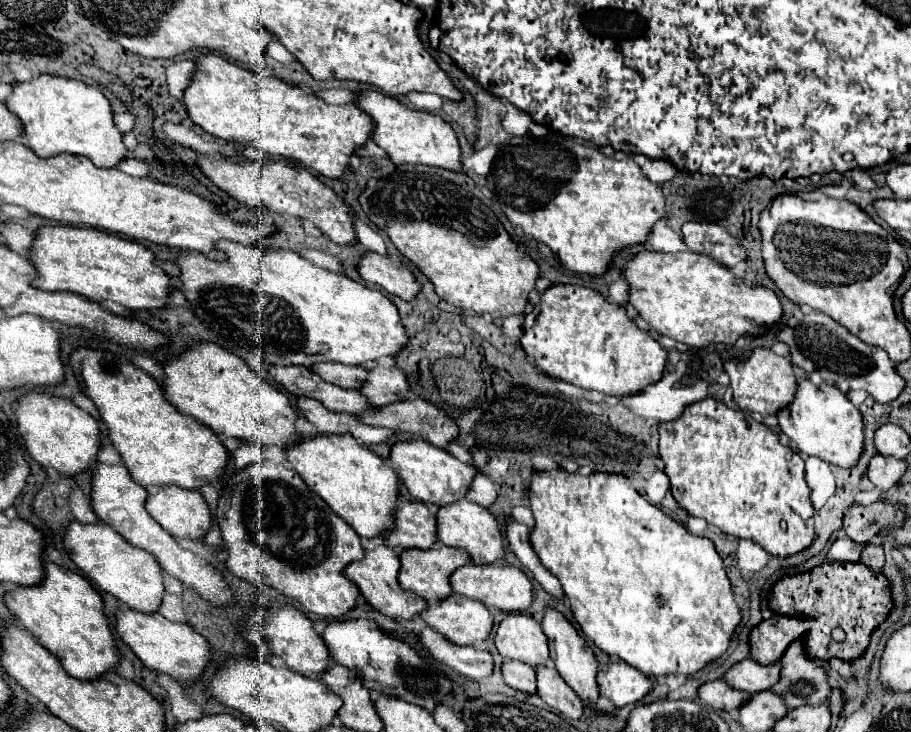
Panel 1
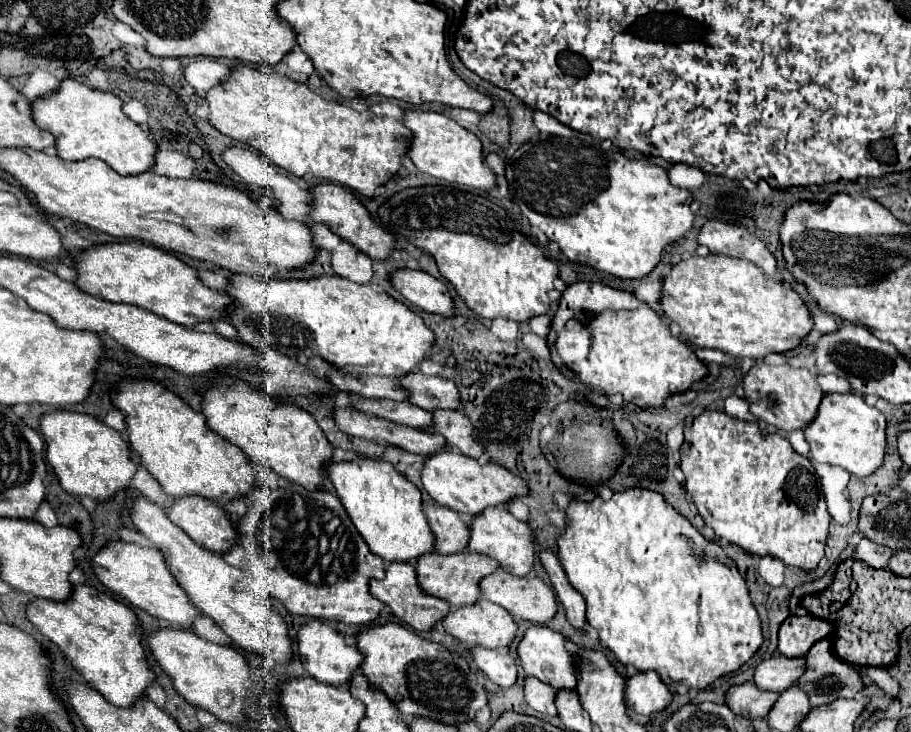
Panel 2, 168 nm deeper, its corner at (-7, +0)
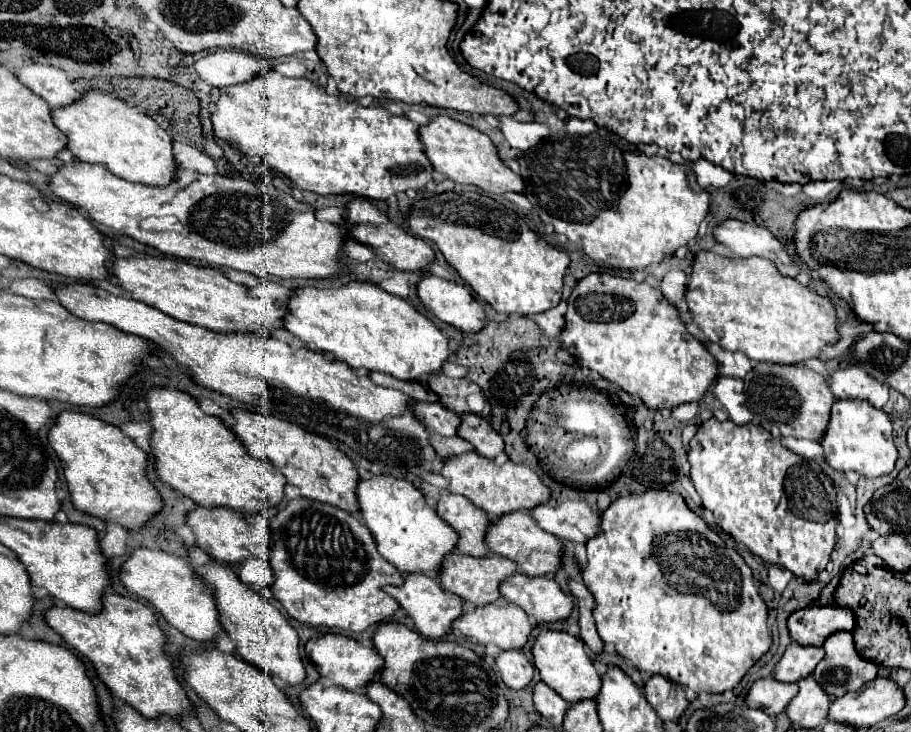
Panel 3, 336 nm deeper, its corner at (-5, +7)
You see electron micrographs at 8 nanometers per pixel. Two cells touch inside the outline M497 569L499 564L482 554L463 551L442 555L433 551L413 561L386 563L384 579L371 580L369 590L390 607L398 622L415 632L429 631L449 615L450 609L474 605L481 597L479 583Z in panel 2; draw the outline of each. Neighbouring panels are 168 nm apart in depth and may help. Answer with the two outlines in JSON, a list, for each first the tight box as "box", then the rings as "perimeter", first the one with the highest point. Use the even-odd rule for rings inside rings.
[{"box":[414,551,499,609],"perimeter":[[[433,551],[423,554],[422,557],[414,561],[414,569],[420,588],[423,588],[429,596],[436,596],[436,598],[446,600],[451,609],[457,609],[460,606],[469,604],[474,605],[481,597],[479,583],[491,572],[499,569],[499,564],[490,557],[467,551],[445,555]]]},{"box":[369,561,451,632],"perimeter":[[[415,561],[388,562],[386,563],[385,575],[383,580],[373,579],[369,583],[369,590],[377,600],[383,602],[392,611],[391,614],[396,620],[415,632],[429,631],[437,623],[441,623],[451,609],[446,600],[429,596],[423,588],[420,588],[416,571]]]}]

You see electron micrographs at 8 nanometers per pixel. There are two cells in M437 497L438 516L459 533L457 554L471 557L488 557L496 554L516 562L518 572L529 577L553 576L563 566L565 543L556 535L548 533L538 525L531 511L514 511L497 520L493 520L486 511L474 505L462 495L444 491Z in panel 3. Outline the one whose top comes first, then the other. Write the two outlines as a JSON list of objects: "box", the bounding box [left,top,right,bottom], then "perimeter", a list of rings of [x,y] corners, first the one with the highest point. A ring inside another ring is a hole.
[{"box":[436,491,493,557],"perimeter":[[[447,491],[440,495],[442,497],[436,499],[437,514],[459,533],[457,554],[488,557],[491,552],[485,539],[493,522],[490,515],[462,495]]]},{"box":[485,511,565,577],"perimeter":[[[514,511],[493,520],[485,541],[491,554],[507,557],[516,562],[518,572],[529,577],[553,576],[563,566],[565,543],[556,535],[542,529],[532,517],[531,511]]]}]

